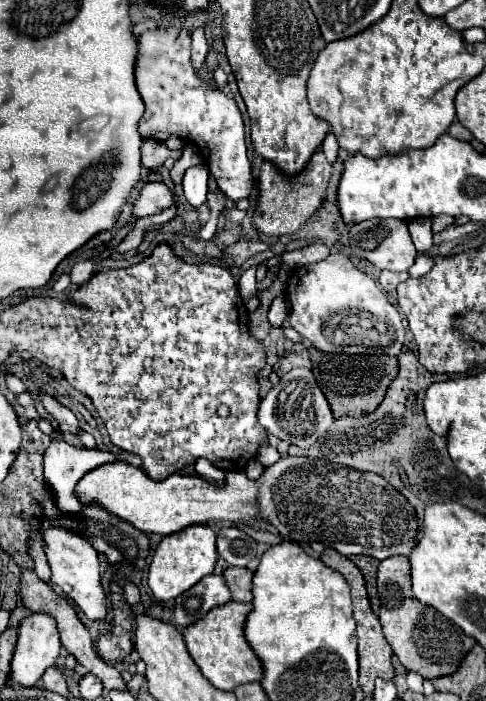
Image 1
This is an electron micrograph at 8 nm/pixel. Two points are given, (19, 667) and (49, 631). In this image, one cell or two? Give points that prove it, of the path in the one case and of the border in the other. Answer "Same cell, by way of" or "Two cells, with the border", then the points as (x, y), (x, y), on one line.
Same cell, by way of (39, 650)

